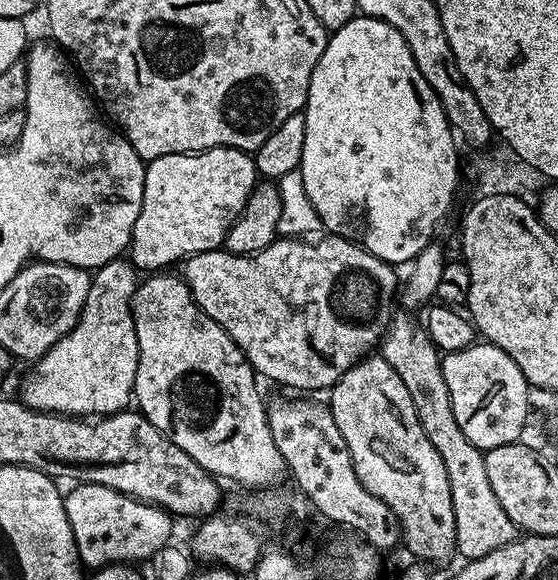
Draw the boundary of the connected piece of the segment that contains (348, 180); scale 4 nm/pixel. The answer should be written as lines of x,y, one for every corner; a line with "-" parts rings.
357,16
351,18
345,26
331,31
326,52
322,52
322,60
314,68
310,76
308,102
303,111
306,120
306,144
302,144
302,160
300,161
300,175
302,184
306,184
306,196
310,196
310,204
314,204
314,212
318,212
320,225
329,235
346,238
361,246
366,252
378,256
378,260
389,264
399,264
418,255
433,241
432,233
436,225
448,214
452,201
456,198
456,185
460,182
460,154
456,151
457,135
452,125
446,120
446,112
430,84
418,72
418,64
414,64
414,56
402,36
390,24
377,18

